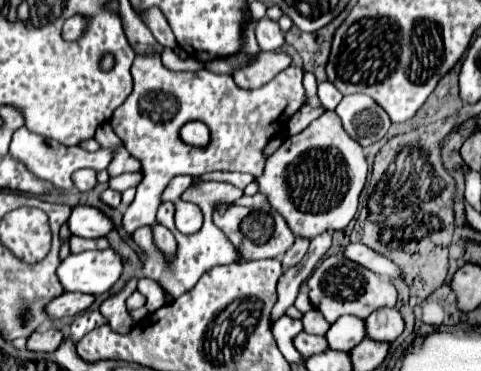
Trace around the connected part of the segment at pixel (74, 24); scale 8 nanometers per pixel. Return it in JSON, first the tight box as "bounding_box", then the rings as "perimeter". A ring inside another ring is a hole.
{"bounding_box":[62,16,86,40],"perimeter":[[[72,16],[72,18],[66,20],[66,24],[64,24],[64,28],[62,28],[62,36],[64,36],[66,40],[76,40],[76,38],[80,38],[80,34],[84,32],[84,26],[86,26],[84,18]]]}

